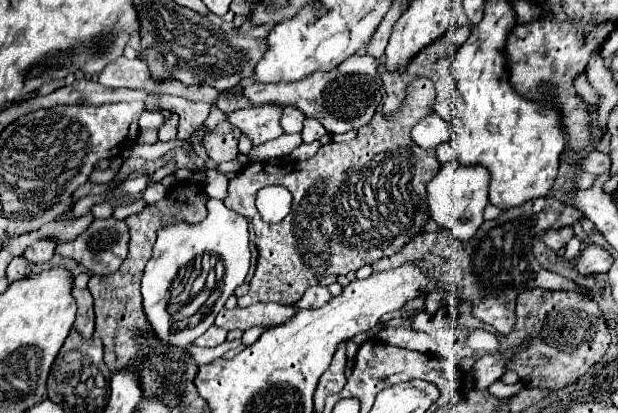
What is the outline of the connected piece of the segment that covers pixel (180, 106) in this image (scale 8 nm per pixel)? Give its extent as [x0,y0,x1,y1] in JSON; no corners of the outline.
[155,95,209,141]

